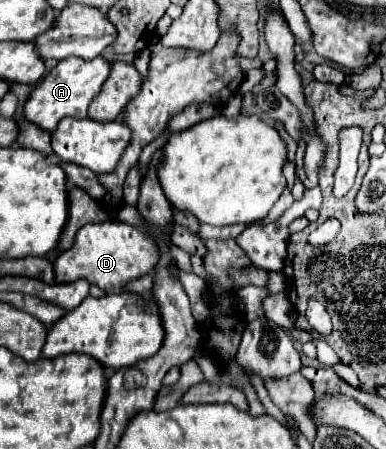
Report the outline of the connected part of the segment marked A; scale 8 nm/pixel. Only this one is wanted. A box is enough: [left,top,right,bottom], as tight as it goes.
[24,57,112,131]

